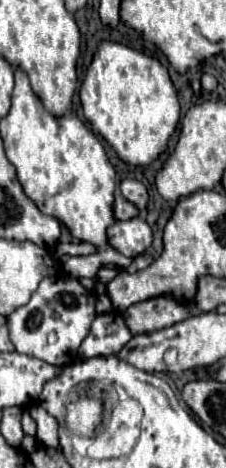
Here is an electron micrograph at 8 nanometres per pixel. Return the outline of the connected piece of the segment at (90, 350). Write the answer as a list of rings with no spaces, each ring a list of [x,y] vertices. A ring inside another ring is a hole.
[[[119,312],[99,314],[91,324],[89,336],[85,338],[85,342],[79,348],[79,356],[93,358],[93,356],[119,354],[119,350],[131,338],[133,338],[133,334],[129,332],[129,328]]]

